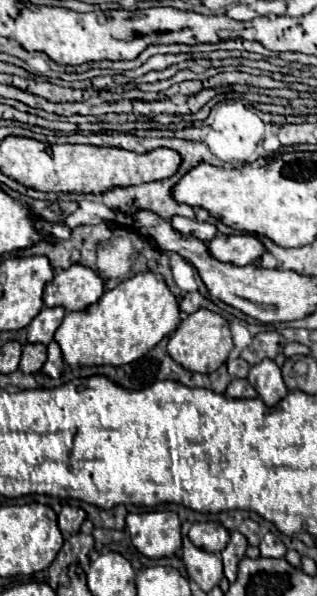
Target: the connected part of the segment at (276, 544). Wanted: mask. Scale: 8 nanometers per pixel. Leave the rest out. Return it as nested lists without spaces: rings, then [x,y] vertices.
[[[267,532],[263,536],[263,540],[259,544],[259,550],[261,550],[263,558],[283,558],[285,552],[287,552],[285,544],[275,534],[271,534],[271,532]]]

